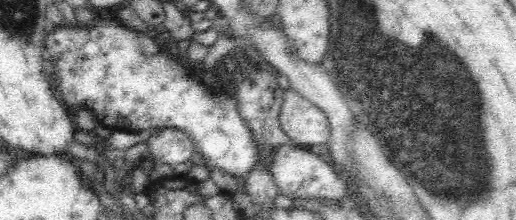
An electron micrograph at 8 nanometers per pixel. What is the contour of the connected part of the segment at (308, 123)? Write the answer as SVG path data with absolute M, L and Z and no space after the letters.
M284 92L279 112L279 126L292 144L301 147L323 146L329 140L329 123L325 113L318 110L299 93Z

